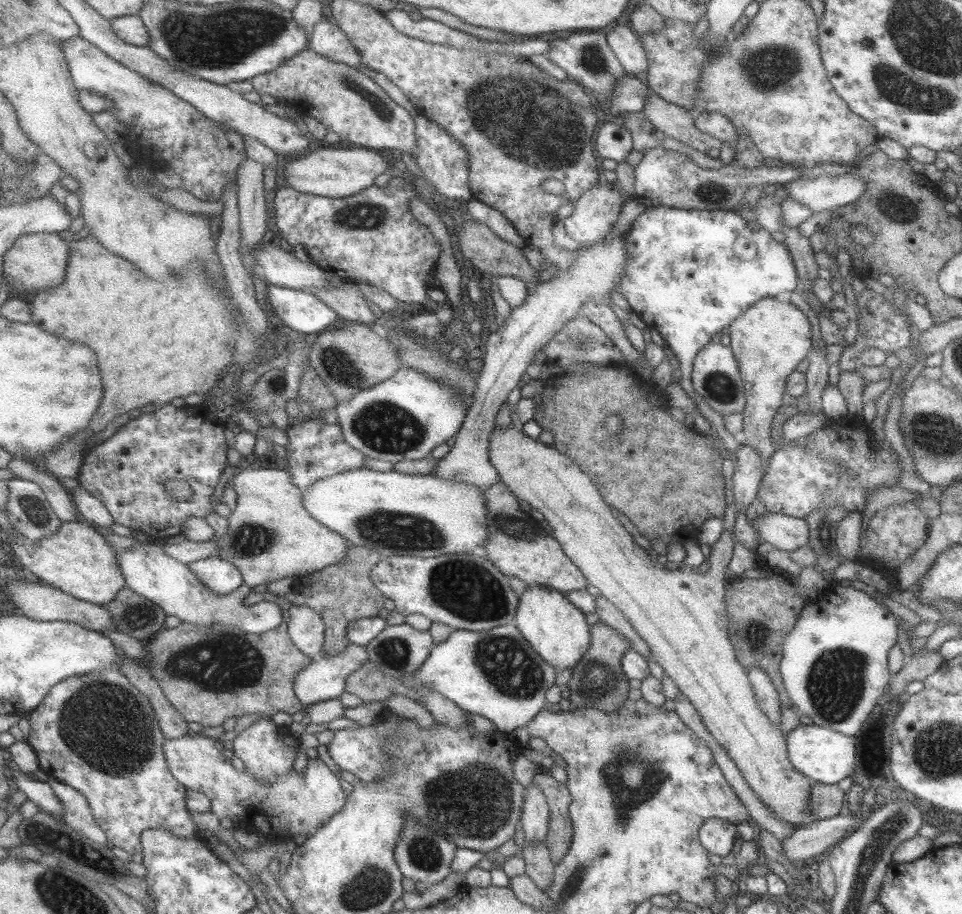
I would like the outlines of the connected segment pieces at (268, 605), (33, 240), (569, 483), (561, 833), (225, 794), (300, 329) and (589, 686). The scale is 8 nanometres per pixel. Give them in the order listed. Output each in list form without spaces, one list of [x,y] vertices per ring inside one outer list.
[[[162,541],[139,543],[118,554],[118,565],[126,578],[126,586],[141,596],[159,604],[169,616],[178,617],[196,625],[227,625],[244,630],[246,633],[263,634],[284,624],[283,609],[271,601],[247,606],[246,596],[253,587],[243,583],[231,594],[217,594],[211,590],[187,563],[173,558]]]
[[[58,233],[27,234],[20,237],[4,258],[5,279],[12,284],[13,294],[30,299],[41,290],[50,290],[63,284],[70,266],[70,245]]]
[[[497,424],[490,436],[489,448],[491,462],[499,471],[501,481],[511,488],[517,498],[525,500],[531,507],[540,511],[545,516],[548,524],[553,528],[552,534],[562,543],[567,556],[569,556],[569,558],[571,558],[571,560],[583,571],[583,574],[586,575],[588,584],[597,588],[603,598],[606,598],[611,604],[614,604],[615,608],[618,608],[622,612],[622,615],[629,621],[633,630],[645,641],[653,661],[661,666],[663,674],[668,676],[671,681],[675,683],[677,689],[679,689],[687,700],[689,700],[689,703],[691,703],[697,714],[699,714],[703,725],[707,729],[707,733],[715,739],[715,743],[717,743],[723,751],[727,752],[727,756],[729,756],[731,761],[735,763],[735,766],[738,767],[741,776],[746,780],[747,786],[750,786],[750,789],[757,795],[757,798],[760,798],[760,801],[767,807],[767,809],[769,809],[769,811],[775,813],[775,817],[781,819],[781,821],[785,821],[785,823],[789,823],[789,825],[793,827],[793,830],[797,830],[803,825],[814,822],[813,816],[811,816],[811,812],[809,812],[809,808],[807,808],[809,807],[810,788],[812,787],[813,781],[810,778],[807,778],[804,774],[801,774],[798,770],[795,770],[795,767],[788,760],[786,738],[784,737],[782,730],[779,727],[773,726],[773,724],[767,720],[767,716],[759,710],[753,692],[751,692],[751,684],[749,684],[749,680],[747,680],[747,669],[737,662],[733,645],[728,639],[729,626],[726,615],[726,606],[724,603],[725,577],[723,577],[723,572],[725,568],[727,568],[728,562],[732,557],[734,540],[731,532],[725,528],[721,531],[717,542],[711,546],[708,555],[708,563],[702,569],[696,571],[670,568],[667,565],[658,563],[653,557],[649,558],[649,554],[645,552],[645,549],[639,548],[639,546],[633,542],[633,538],[623,530],[621,522],[617,520],[617,518],[613,518],[610,509],[611,506],[605,501],[602,494],[599,494],[598,489],[593,484],[593,480],[590,479],[590,476],[586,471],[584,471],[570,456],[563,454],[562,451],[554,445],[545,444],[538,438],[531,438],[531,436],[528,436],[523,432],[523,429],[519,430],[519,428],[513,426],[502,427]]]
[[[540,768],[535,774],[540,789],[549,799],[551,819],[548,839],[552,861],[558,865],[570,852],[574,841],[574,823],[572,822],[570,807],[574,799],[566,784],[561,784],[551,776],[549,768]]]
[[[196,734],[167,739],[164,750],[174,777],[188,789],[206,794],[211,799],[212,813],[219,820],[233,818],[239,826],[259,831],[273,841],[288,841],[304,832],[308,837],[314,836],[319,828],[345,809],[348,801],[341,777],[318,758],[309,759],[302,774],[293,769],[277,781],[262,783],[247,768],[239,771],[231,764],[220,738]]]
[[[268,284],[268,306],[273,310],[275,323],[302,334],[321,334],[338,325],[341,318],[326,302],[309,290],[295,290],[284,286]]]
[[[599,620],[594,624],[589,624],[591,631],[591,644],[585,656],[574,667],[572,677],[567,683],[570,689],[571,705],[576,708],[596,708],[611,714],[619,707],[623,706],[625,696],[627,696],[627,678],[622,670],[621,658],[626,650],[631,650],[629,642],[622,634],[614,628],[607,626],[607,623]]]

